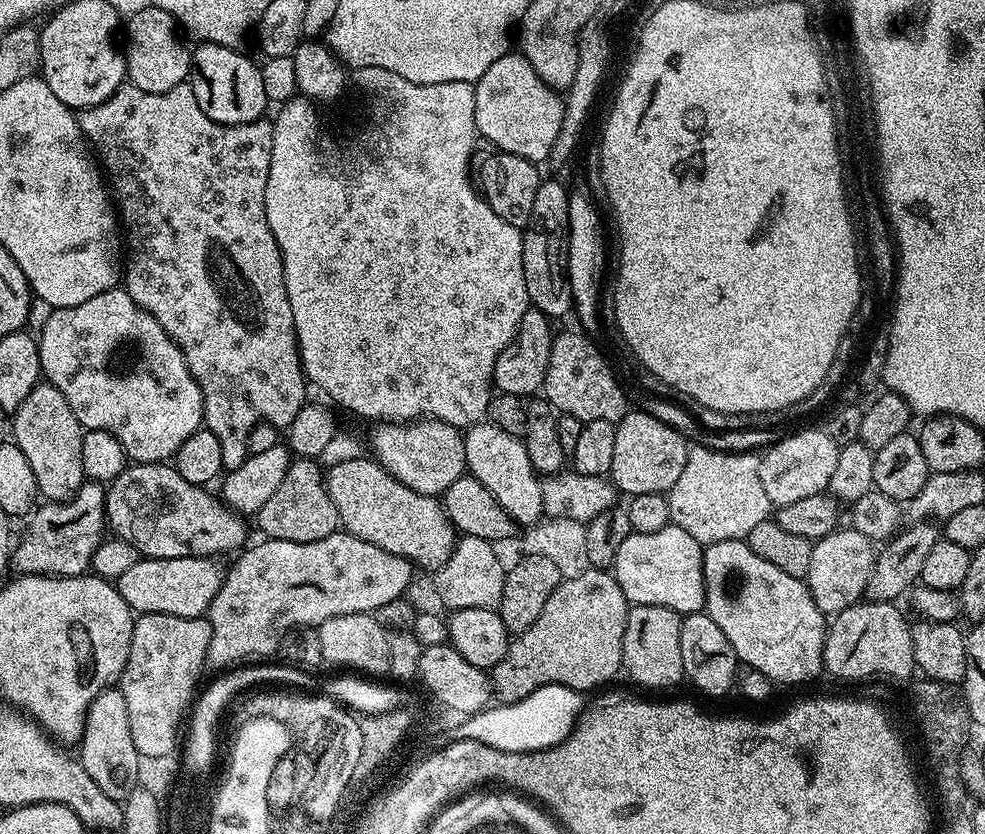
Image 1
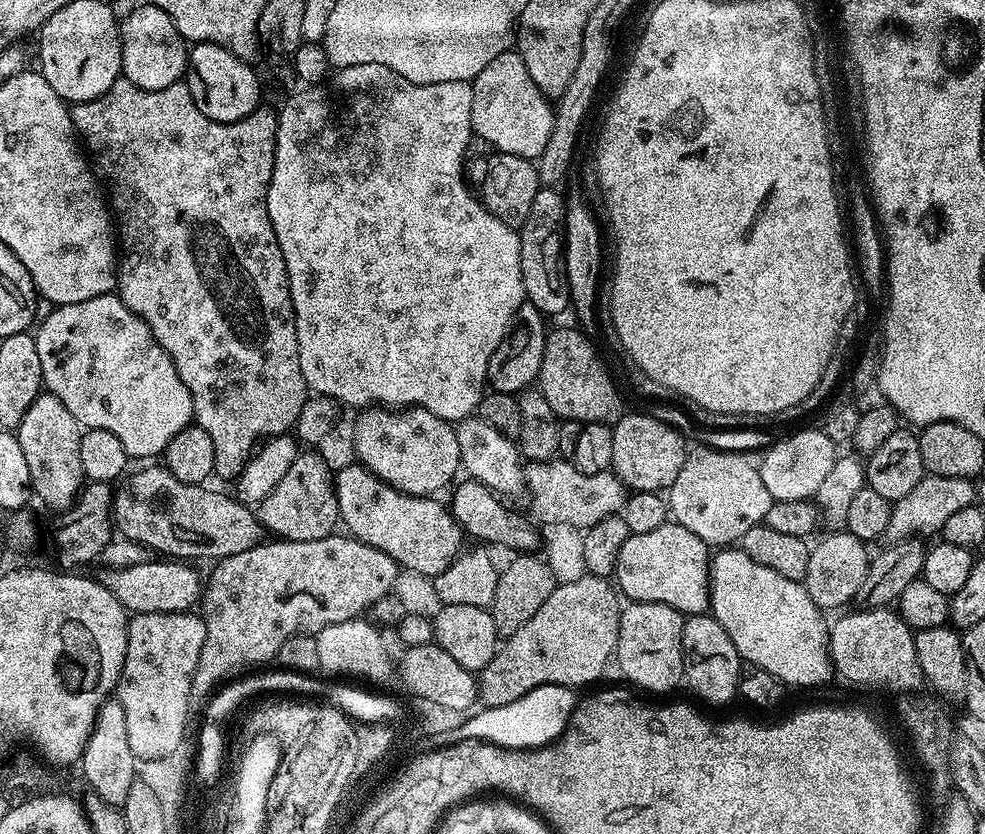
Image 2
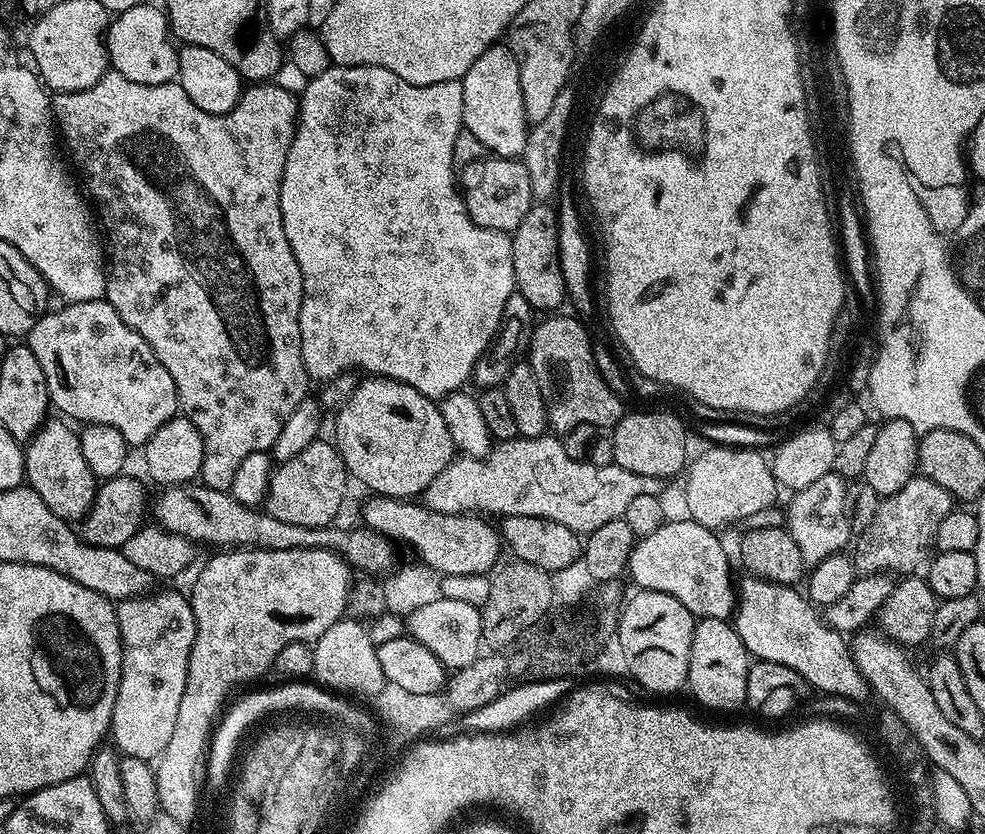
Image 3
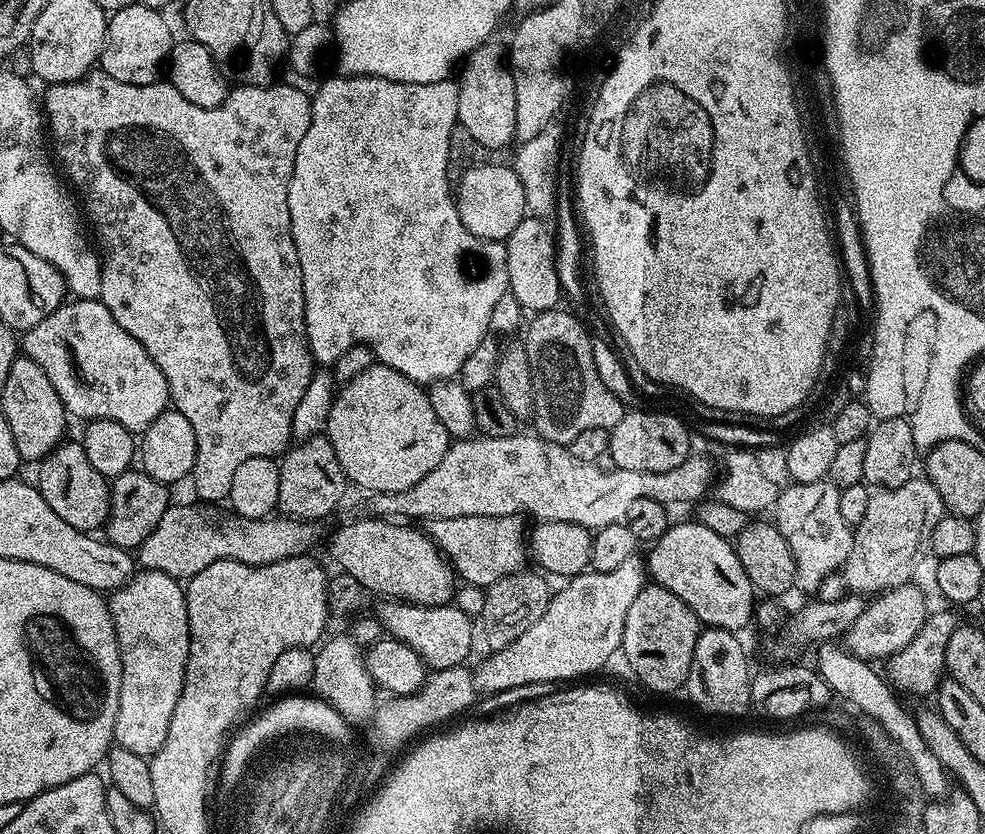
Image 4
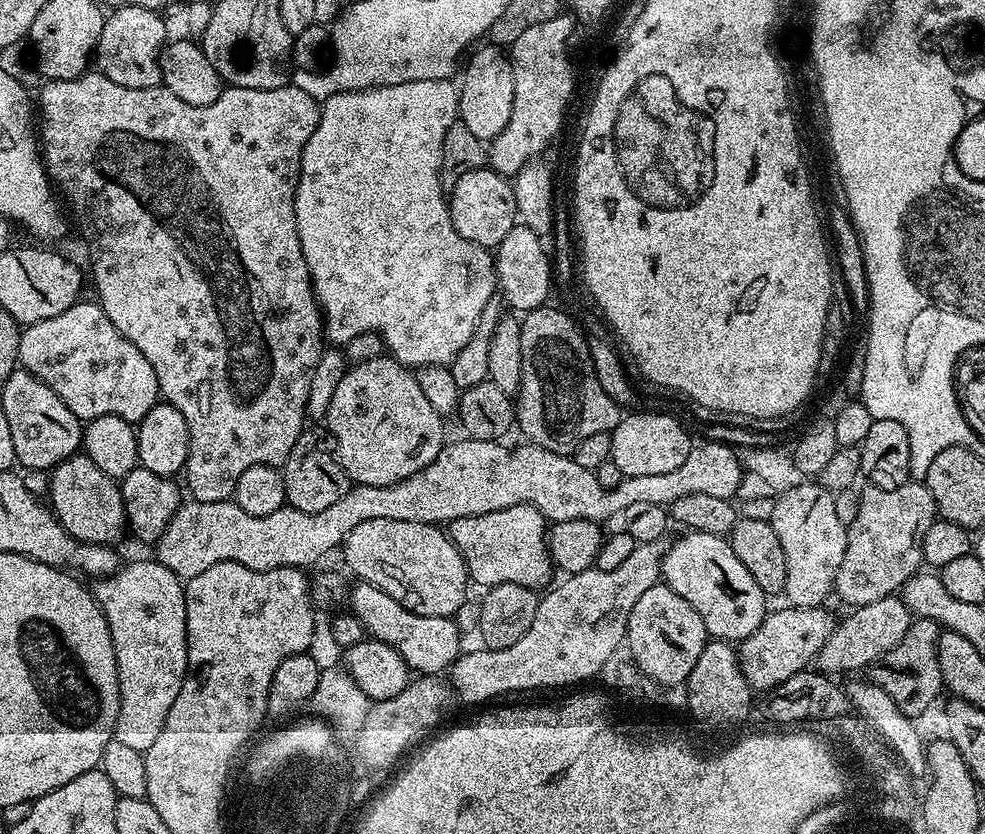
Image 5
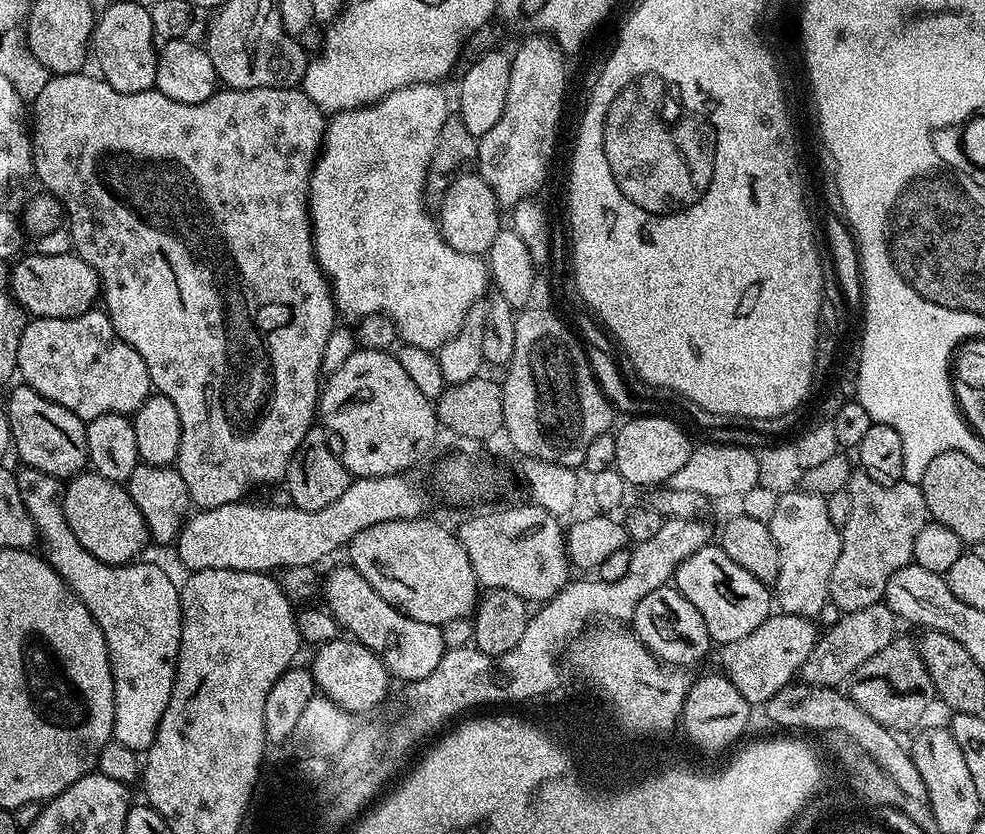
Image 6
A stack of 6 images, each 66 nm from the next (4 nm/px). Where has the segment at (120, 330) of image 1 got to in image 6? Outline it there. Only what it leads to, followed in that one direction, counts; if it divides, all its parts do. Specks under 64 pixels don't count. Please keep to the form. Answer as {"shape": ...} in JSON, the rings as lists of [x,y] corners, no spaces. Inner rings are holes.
{"shape":[[[103,310],[84,312],[80,316],[70,318],[29,319],[18,342],[16,370],[19,379],[34,390],[38,390],[42,398],[50,398],[50,402],[58,402],[58,406],[66,406],[66,410],[78,414],[78,418],[85,422],[107,412],[117,412],[123,416],[135,414],[153,391],[146,362],[142,362],[142,358],[138,358],[138,350],[129,346],[114,330],[107,312]]]}

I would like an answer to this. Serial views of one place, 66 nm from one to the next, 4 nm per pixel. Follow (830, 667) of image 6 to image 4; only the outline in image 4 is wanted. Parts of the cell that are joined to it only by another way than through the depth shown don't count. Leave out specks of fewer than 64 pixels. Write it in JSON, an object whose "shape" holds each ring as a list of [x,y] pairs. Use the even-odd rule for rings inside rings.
{"shape":[[[916,582],[886,590],[865,603],[862,618],[858,618],[848,635],[843,637],[843,647],[860,660],[887,661],[889,656],[901,652],[903,648],[910,646],[910,642],[914,642],[914,636],[918,634],[918,630],[922,630],[929,611],[928,600]]]}

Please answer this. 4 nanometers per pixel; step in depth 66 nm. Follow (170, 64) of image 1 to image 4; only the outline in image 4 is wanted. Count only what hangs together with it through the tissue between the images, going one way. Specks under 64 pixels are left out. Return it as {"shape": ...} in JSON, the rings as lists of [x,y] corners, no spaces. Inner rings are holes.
{"shape":[[[126,6],[108,16],[108,33],[104,39],[104,49],[100,55],[99,67],[110,78],[134,86],[146,86],[161,79],[160,71],[165,71],[166,61],[171,57],[174,35],[168,25],[165,13],[150,6]]]}

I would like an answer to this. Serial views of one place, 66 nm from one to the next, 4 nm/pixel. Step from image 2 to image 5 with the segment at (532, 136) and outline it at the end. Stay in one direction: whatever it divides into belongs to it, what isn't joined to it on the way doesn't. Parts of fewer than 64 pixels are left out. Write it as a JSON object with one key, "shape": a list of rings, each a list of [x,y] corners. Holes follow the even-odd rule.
{"shape":[[[477,47],[467,57],[469,60],[464,68],[464,77],[458,80],[458,120],[466,125],[474,137],[483,142],[490,142],[498,134],[502,134],[506,122],[510,122],[510,110],[514,110],[514,70],[509,53],[503,47],[483,47]]]}

